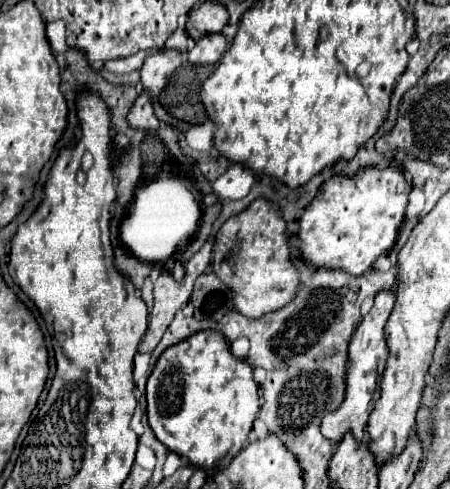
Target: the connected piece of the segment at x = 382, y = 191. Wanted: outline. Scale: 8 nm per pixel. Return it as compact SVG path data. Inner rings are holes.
M391 163L385 169L377 169L375 165L363 167L359 173L351 175L337 175L331 177L321 185L315 199L305 209L303 217L299 219L299 237L301 237L301 253L303 259L317 267L335 267L343 269L355 277L363 275L373 267L377 257L385 251L389 251L395 245L397 233L405 221L405 209L409 203L409 191L411 183L405 177L405 171L399 163Z

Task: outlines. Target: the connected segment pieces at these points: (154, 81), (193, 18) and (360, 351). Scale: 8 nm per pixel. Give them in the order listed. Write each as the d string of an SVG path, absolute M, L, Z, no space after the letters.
M163 49L159 53L153 53L141 67L141 83L151 95L159 95L177 67L181 67L181 51Z
M203 1L189 13L187 19L187 33L193 39L199 39L209 33L221 33L225 23L229 21L229 13L221 3Z
M381 289L375 295L375 303L371 311L361 319L359 327L355 329L351 343L349 343L349 377L347 377L347 389L345 389L345 401L343 405L329 413L329 417L323 417L321 421L321 433L333 441L341 441L341 437L351 431L355 433L357 441L363 439L365 427L367 427L367 417L375 407L377 401L377 391L383 379L383 371L387 365L389 357L389 347L387 347L387 337L385 337L385 323L395 305L395 289Z

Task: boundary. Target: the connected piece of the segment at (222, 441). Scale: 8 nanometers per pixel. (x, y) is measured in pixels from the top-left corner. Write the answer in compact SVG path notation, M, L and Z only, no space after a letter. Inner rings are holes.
M215 329L197 331L167 347L147 381L147 417L155 437L201 469L213 469L243 449L259 407L253 365L235 357L225 335Z

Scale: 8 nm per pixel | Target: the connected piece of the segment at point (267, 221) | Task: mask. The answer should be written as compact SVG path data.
M267 197L255 199L245 211L223 223L213 247L213 271L233 289L235 307L247 317L261 317L287 305L299 289L299 269L291 259L287 223L277 203Z

